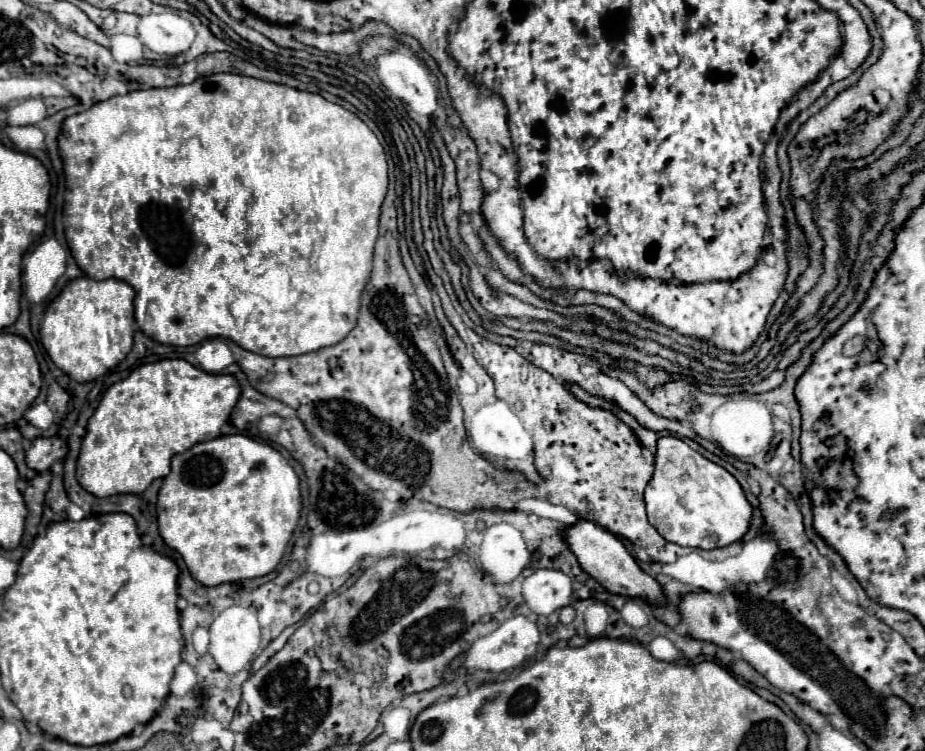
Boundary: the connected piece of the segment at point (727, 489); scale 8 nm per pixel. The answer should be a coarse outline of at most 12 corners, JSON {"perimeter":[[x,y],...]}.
{"perimeter":[[661,436],[645,488],[649,524],[679,546],[743,538],[739,482]]}

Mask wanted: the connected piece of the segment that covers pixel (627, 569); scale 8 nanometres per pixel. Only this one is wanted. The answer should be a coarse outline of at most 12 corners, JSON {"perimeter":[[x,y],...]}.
{"perimeter":[[593,520],[563,530],[579,566],[611,594],[663,604],[623,542]]}

